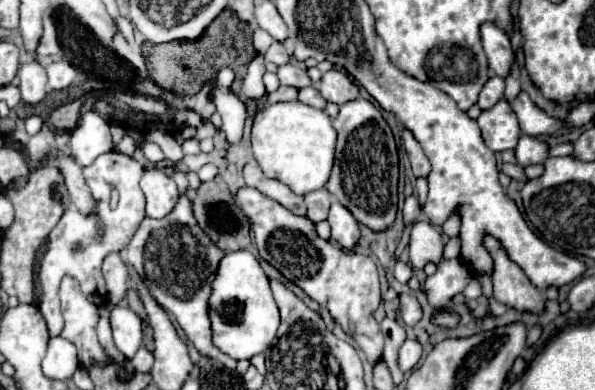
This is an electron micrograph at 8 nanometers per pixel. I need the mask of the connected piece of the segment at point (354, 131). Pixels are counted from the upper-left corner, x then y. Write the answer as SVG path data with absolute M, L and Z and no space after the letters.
M356 98L340 106L334 128L338 132L336 162L326 190L372 232L388 230L398 212L398 148L390 126L372 102Z

